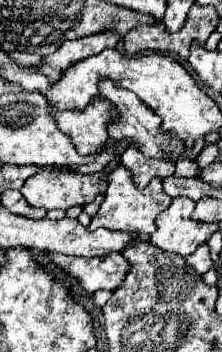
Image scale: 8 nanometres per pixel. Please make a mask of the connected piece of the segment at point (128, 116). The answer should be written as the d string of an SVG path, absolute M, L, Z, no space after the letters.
M102 79L100 81L100 91L102 95L120 111L120 119L116 119L116 123L112 123L112 127L108 127L108 133L114 141L130 141L132 145L136 145L146 157L152 157L152 159L170 159L170 161L178 161L180 157L186 157L190 161L196 161L202 147L206 145L204 139L196 139L194 147L192 149L186 149L182 147L182 143L178 139L174 139L172 135L160 135L160 117L154 113L154 111L148 111L148 107L144 107L144 103L140 103L140 99L136 95L132 95L130 91L120 91L120 87L116 87L114 83L110 83L108 79Z

